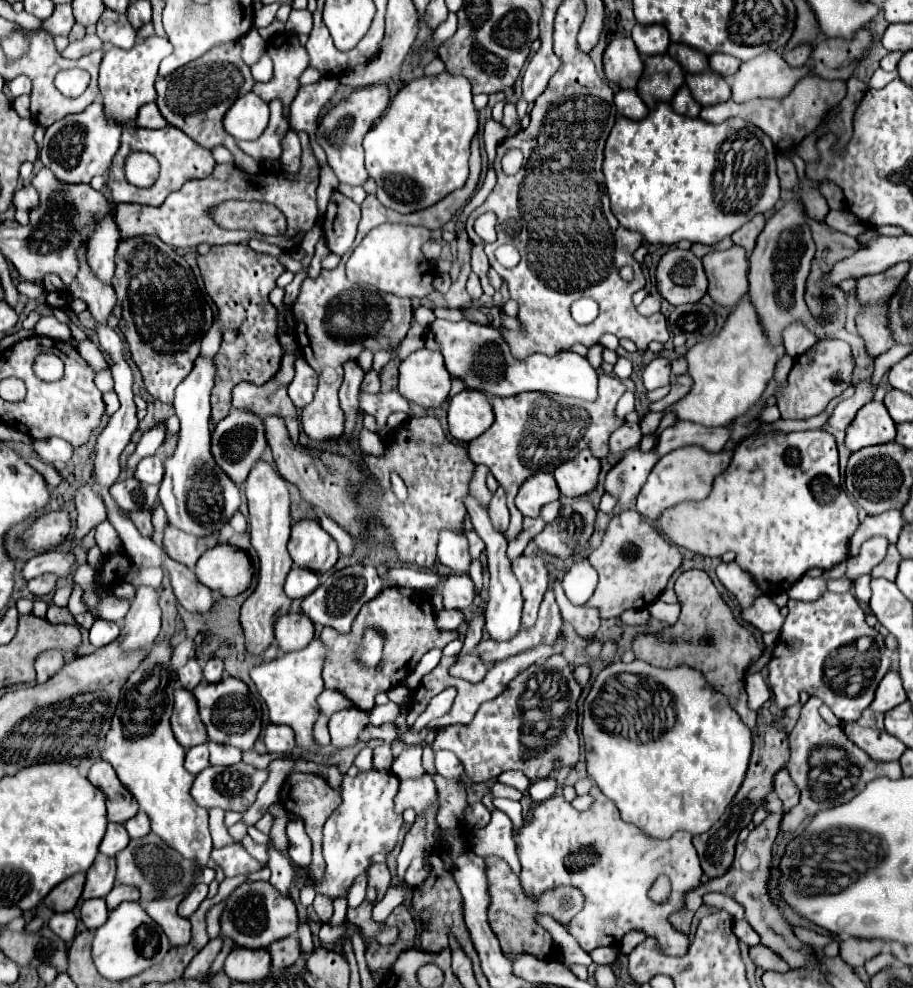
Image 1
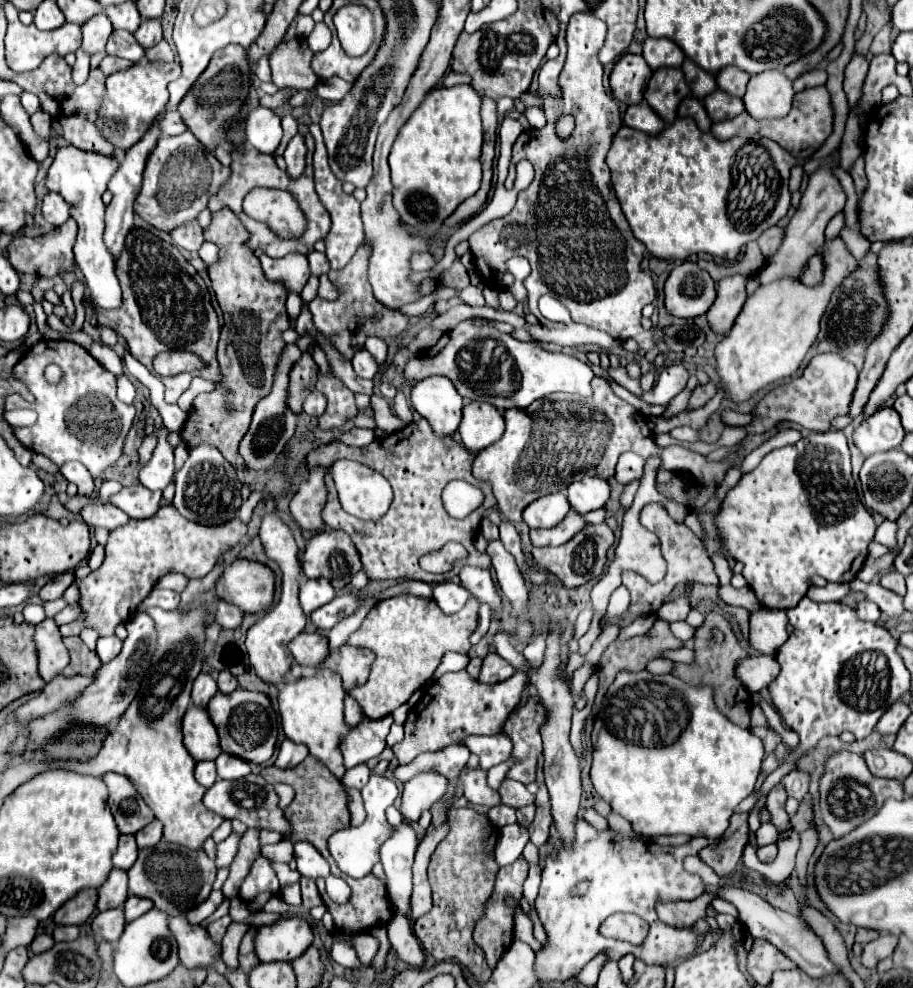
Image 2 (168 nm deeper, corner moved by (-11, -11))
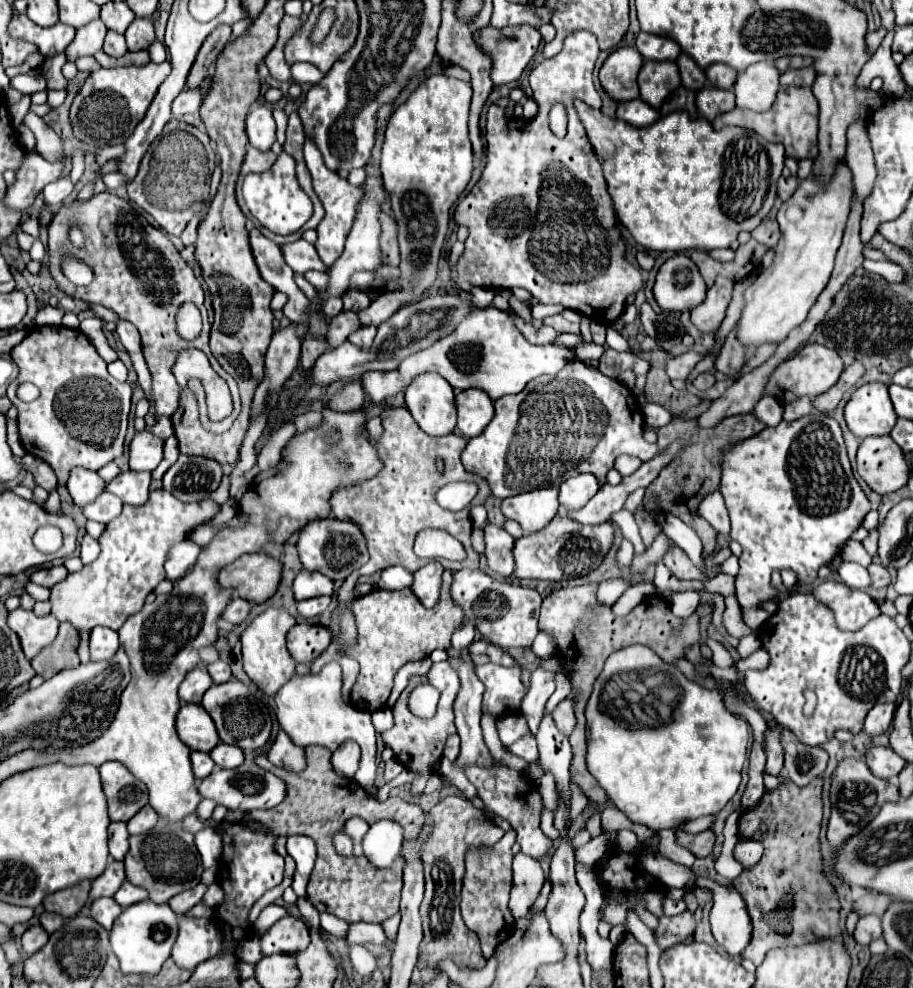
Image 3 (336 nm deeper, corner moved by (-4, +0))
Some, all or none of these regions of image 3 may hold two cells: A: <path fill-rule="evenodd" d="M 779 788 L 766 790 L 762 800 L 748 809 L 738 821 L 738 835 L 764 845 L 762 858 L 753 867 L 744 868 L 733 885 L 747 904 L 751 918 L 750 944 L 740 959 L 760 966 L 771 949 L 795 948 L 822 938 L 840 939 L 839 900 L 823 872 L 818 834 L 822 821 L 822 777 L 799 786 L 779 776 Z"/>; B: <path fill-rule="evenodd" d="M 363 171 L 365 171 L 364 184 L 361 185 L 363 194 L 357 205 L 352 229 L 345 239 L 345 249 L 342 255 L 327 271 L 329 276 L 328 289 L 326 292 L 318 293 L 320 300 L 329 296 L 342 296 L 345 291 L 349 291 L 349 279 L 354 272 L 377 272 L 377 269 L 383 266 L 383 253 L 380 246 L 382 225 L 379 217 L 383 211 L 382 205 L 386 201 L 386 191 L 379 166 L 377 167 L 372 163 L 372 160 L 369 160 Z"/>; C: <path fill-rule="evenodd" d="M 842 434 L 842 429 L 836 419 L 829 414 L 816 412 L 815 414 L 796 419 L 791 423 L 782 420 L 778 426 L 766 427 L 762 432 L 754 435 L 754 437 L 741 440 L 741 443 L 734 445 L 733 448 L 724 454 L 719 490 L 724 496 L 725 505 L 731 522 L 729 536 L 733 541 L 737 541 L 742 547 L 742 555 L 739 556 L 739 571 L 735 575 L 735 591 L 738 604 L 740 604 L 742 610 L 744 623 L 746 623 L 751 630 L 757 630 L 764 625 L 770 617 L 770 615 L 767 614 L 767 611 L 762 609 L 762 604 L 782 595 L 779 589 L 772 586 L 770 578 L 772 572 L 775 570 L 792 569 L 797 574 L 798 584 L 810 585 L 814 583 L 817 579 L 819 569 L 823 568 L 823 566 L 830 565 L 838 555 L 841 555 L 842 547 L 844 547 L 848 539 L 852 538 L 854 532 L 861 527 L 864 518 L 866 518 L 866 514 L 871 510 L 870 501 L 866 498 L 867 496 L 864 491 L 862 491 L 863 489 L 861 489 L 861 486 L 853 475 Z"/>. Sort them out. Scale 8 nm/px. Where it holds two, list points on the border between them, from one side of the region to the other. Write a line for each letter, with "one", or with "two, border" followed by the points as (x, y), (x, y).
A: one
B: one
C: one

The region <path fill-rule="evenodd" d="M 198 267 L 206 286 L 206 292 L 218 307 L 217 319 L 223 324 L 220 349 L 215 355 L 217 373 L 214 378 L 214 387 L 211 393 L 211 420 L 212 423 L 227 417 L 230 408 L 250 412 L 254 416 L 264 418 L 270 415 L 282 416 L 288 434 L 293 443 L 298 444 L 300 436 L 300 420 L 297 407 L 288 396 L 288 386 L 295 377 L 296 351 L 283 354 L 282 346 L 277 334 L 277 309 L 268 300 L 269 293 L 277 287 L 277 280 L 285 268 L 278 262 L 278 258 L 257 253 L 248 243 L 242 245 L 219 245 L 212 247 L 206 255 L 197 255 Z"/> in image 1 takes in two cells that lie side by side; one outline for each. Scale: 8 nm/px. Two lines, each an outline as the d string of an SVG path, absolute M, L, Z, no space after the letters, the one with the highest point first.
M248 243L242 245L219 245L212 247L206 255L197 255L198 267L206 286L206 292L218 307L217 319L223 324L222 341L220 349L215 355L217 362L217 373L214 378L214 387L211 393L211 420L212 423L227 417L231 408L231 392L236 384L241 381L254 383L254 385L264 385L270 381L278 370L280 370L283 357L283 349L278 340L277 334L277 309L268 300L269 293L277 287L277 280L285 268L278 262L278 258L257 253Z
M296 351L289 354L283 354L280 370L278 373L267 381L264 385L254 385L254 383L241 381L236 384L231 392L231 408L242 410L243 412L250 412L254 416L264 418L270 415L282 416L288 434L293 443L298 444L300 436L300 420L297 407L292 403L292 399L288 396L288 386L295 377L295 356Z

